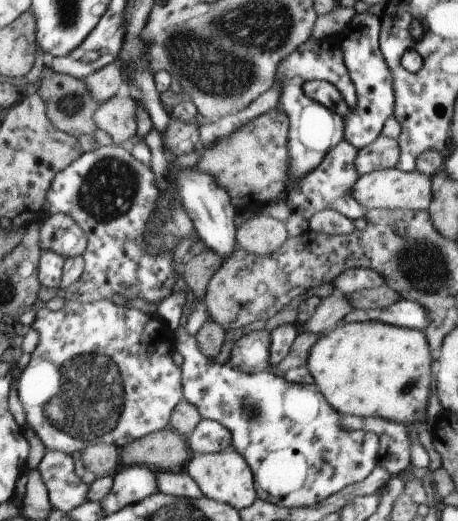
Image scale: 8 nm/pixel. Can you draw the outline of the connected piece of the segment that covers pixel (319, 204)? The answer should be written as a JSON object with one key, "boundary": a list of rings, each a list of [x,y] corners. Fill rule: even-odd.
{"boundary":[[[341,140],[323,157],[313,171],[307,173],[303,179],[294,181],[291,187],[284,188],[283,196],[287,201],[287,209],[306,220],[324,209],[334,209],[350,220],[363,218],[365,209],[352,196],[352,188],[360,176],[354,168],[357,152],[358,150],[347,141]]]}

